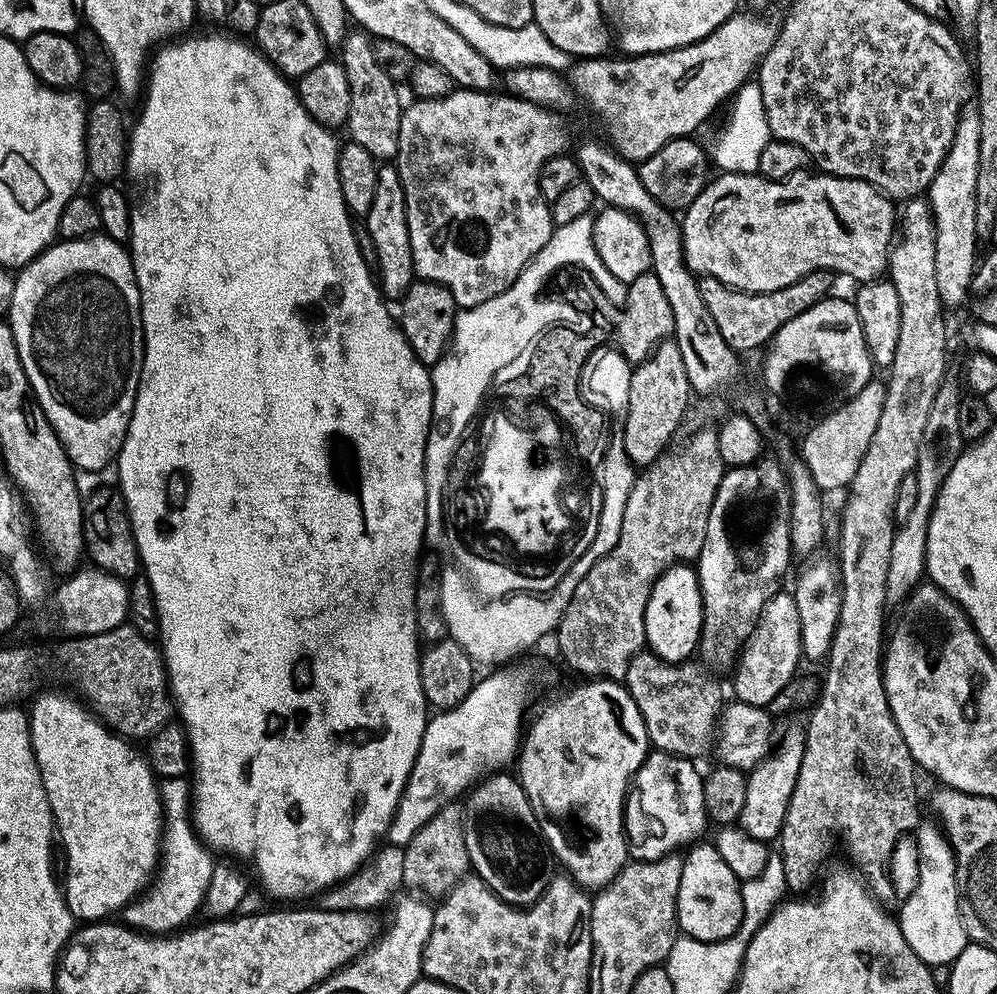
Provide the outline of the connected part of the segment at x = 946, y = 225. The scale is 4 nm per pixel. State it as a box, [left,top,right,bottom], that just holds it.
[926,111,979,310]

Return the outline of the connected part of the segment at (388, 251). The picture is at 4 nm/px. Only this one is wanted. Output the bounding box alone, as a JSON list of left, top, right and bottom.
[366,167,414,301]

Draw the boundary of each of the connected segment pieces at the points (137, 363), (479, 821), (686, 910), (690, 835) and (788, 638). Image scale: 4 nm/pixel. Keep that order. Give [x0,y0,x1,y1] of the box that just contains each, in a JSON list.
[[6,234,144,472],[463,774,554,908],[676,842,744,944],[624,751,706,861],[735,591,802,708]]

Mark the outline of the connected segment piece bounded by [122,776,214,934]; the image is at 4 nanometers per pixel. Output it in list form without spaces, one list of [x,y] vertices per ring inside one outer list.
[[[184,776],[165,779],[159,785],[158,793],[162,805],[162,851],[158,856],[156,881],[152,880],[122,912],[123,919],[133,929],[145,934],[171,933],[190,916],[196,916],[210,886],[214,865],[213,853],[202,843],[190,819],[189,781]]]

